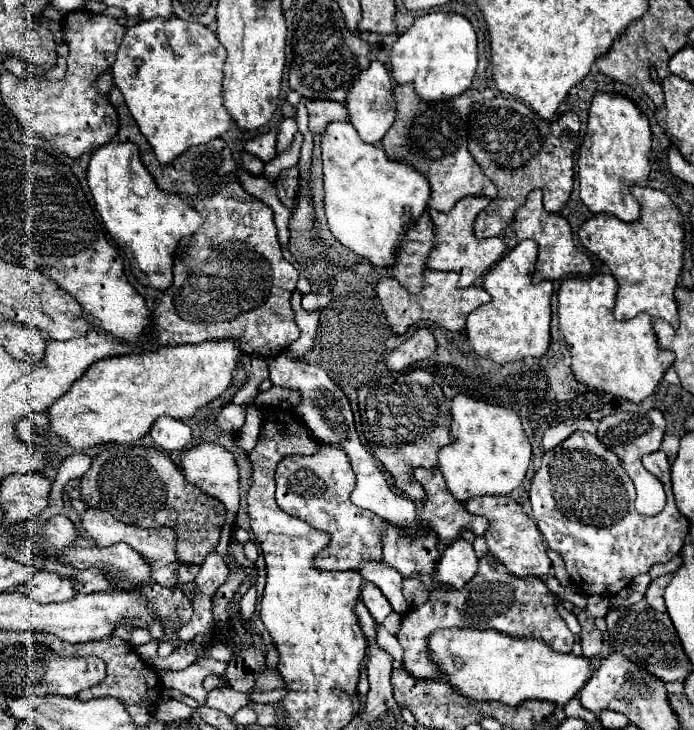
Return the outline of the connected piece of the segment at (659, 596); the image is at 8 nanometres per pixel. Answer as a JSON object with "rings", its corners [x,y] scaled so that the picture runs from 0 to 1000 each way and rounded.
{"rings":[[[961,786],[961,789],[952,789],[952,792],[941,795],[941,797],[935,800],[932,811],[929,811],[929,822],[932,822],[932,827],[935,827],[941,836],[947,836],[947,838],[958,838],[955,805],[964,800],[964,795],[967,795],[967,786]]]}

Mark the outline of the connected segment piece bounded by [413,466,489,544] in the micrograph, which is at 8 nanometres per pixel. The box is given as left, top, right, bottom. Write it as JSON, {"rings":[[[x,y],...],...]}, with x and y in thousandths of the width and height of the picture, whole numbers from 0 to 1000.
{"rings":[[[630,638],[627,641],[598,641],[595,652],[612,668],[612,677],[615,677],[615,685],[612,685],[607,707],[604,707],[607,718],[627,726],[635,745],[656,742],[667,726],[679,726],[687,734],[696,734],[702,729],[705,715],[699,710],[693,710],[693,707],[684,707],[684,704],[673,701],[670,693],[650,679],[650,674],[644,668],[644,660],[641,660],[641,655],[638,655],[638,649],[635,649],[635,644]]]}

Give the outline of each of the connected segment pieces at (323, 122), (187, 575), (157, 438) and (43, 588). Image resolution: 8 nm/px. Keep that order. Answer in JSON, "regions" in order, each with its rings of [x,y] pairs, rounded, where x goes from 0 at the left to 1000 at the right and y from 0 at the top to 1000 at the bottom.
{"regions":[[[[454,137],[454,140],[442,140],[442,151],[445,151],[445,178],[451,184],[465,184],[471,170],[477,167],[503,164],[503,153],[494,142]]],[[[264,773],[261,778],[258,778],[258,800],[264,800],[264,797],[278,797],[281,795],[281,789],[287,786],[287,773],[281,773],[281,775],[275,775],[275,773]]],[[[244,570],[226,573],[215,595],[223,611],[235,616],[264,616],[275,605],[275,586],[261,575]]],[[[53,781],[50,789],[33,800],[33,811],[59,827],[94,825],[111,814],[108,792],[88,792],[82,784],[71,781]]]]}

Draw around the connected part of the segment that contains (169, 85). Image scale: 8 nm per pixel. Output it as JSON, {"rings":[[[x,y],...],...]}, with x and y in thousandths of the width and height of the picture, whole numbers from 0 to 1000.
{"rings":[[[252,22],[244,27],[206,27],[186,38],[177,49],[166,88],[160,93],[163,112],[171,118],[186,153],[192,156],[212,195],[220,200],[220,208],[232,225],[241,225],[269,203],[298,197],[330,178],[336,164],[321,145],[321,85],[324,66],[298,36],[267,30]]]}

